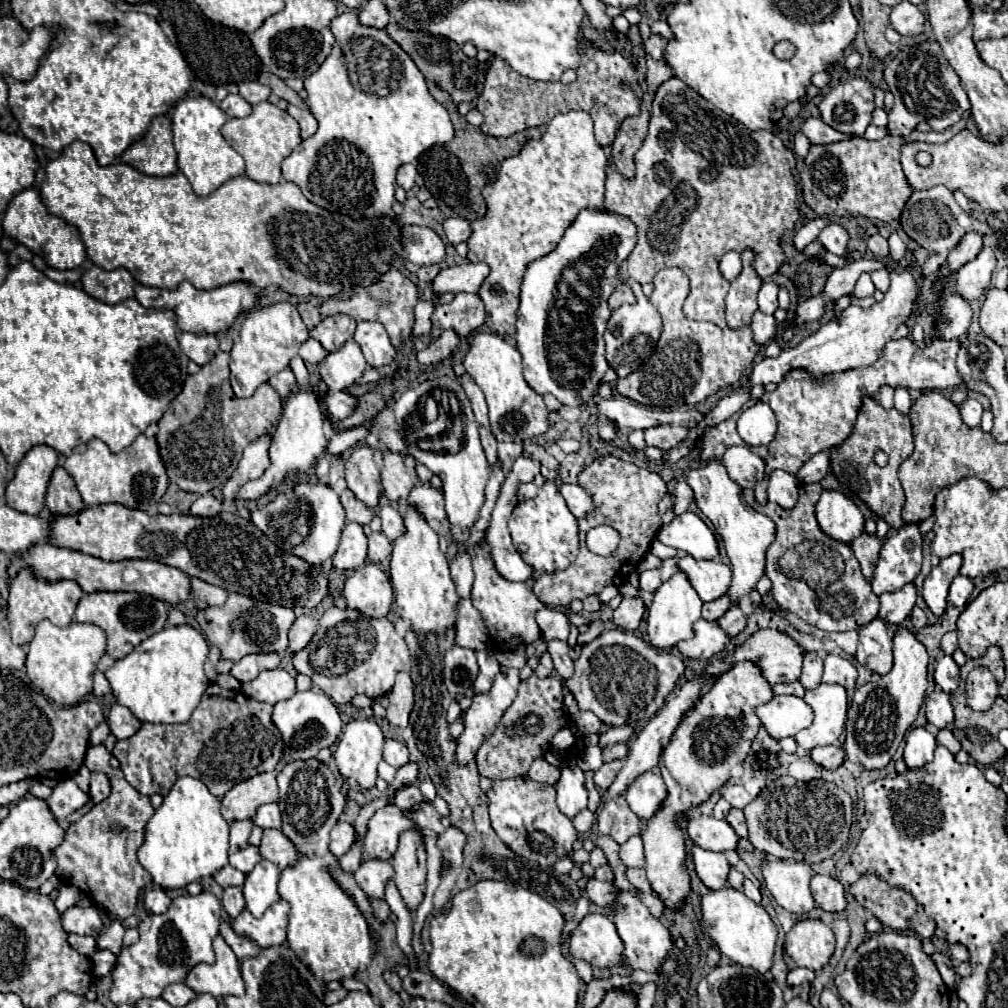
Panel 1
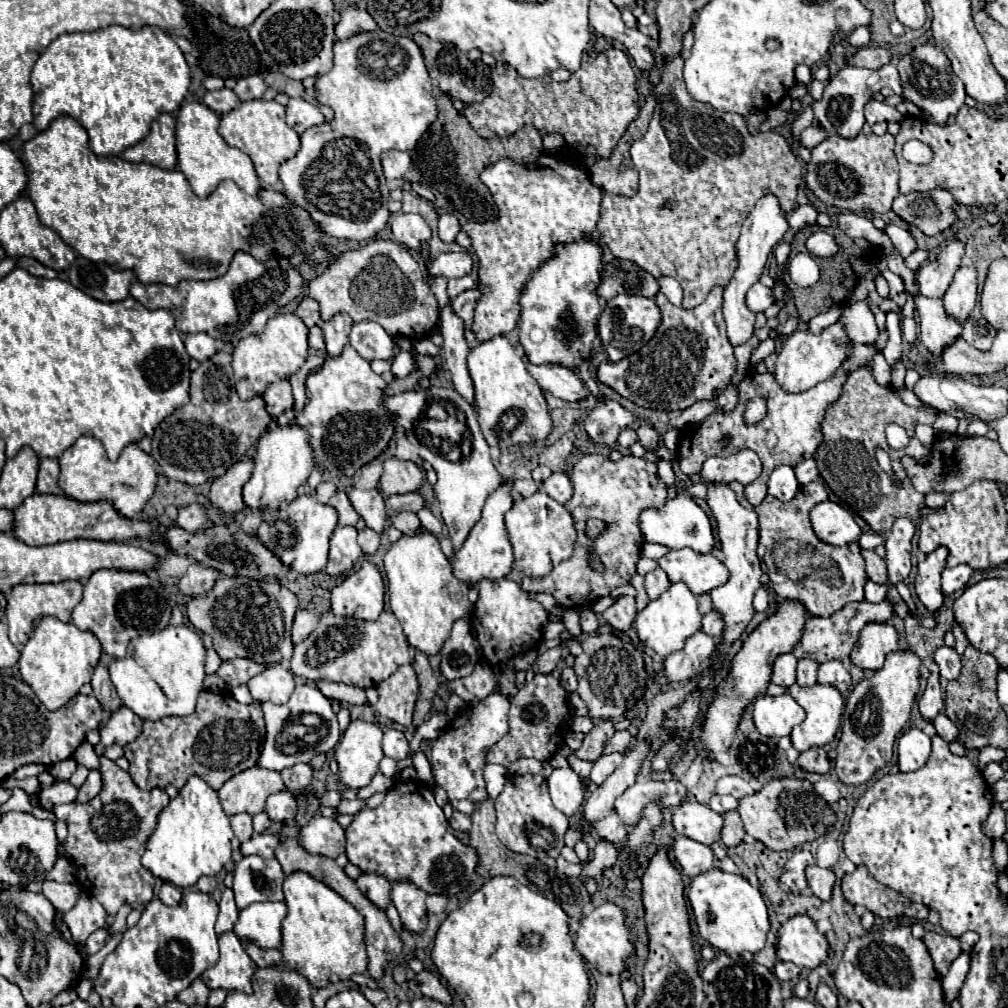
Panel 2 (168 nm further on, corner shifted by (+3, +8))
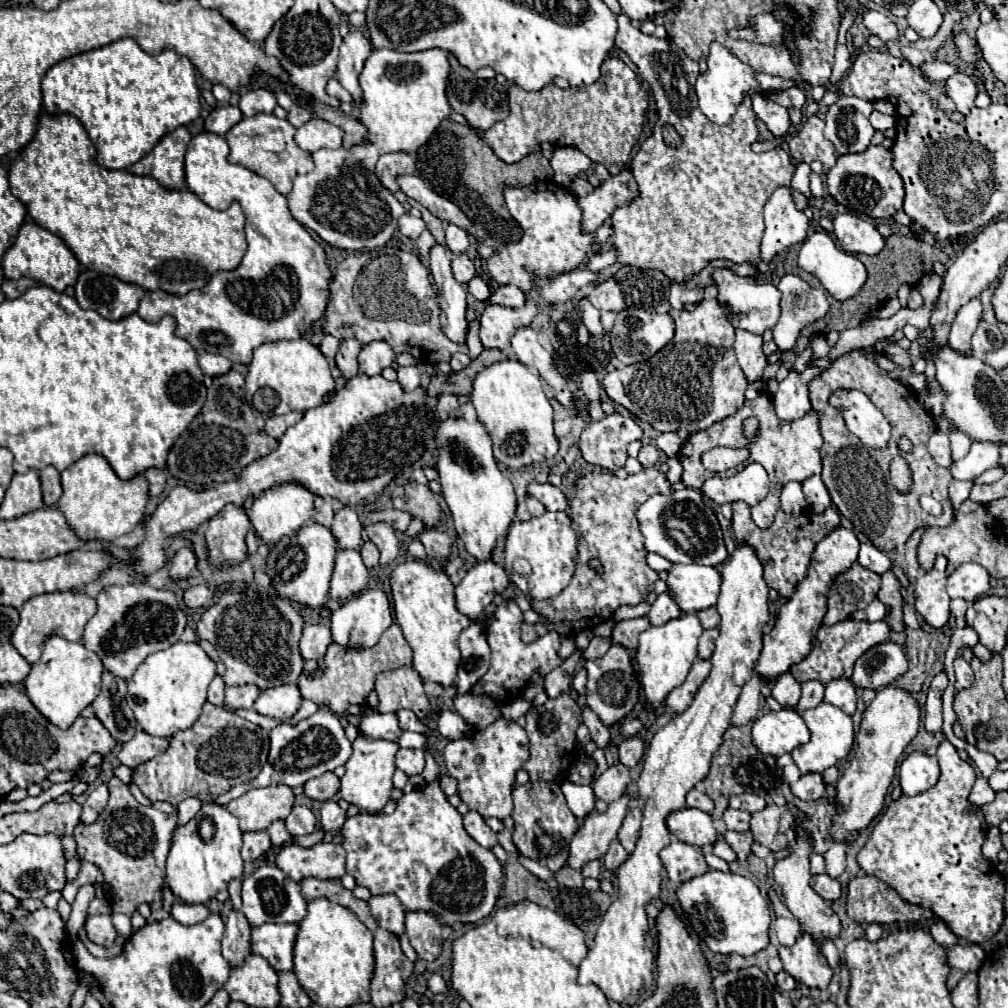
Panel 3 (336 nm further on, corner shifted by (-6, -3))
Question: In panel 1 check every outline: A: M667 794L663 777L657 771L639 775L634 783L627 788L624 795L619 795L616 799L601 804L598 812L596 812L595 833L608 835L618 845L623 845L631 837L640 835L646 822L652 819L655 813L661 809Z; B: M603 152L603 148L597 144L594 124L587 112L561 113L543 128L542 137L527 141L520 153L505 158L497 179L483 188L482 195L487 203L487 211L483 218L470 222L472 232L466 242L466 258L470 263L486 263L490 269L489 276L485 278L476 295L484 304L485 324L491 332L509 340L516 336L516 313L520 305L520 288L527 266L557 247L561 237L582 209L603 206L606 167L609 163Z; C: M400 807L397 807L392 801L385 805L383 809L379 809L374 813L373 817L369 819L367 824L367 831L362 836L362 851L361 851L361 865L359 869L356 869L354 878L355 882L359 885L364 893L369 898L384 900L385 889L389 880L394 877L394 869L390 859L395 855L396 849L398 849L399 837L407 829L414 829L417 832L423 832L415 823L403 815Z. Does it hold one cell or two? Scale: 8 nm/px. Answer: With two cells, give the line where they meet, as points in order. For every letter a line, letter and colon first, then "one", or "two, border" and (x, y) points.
A: two, border (624, 795), (628, 808), (643, 826)
B: one
C: two, border (362, 862), (369, 858), (378, 858), (389, 862)

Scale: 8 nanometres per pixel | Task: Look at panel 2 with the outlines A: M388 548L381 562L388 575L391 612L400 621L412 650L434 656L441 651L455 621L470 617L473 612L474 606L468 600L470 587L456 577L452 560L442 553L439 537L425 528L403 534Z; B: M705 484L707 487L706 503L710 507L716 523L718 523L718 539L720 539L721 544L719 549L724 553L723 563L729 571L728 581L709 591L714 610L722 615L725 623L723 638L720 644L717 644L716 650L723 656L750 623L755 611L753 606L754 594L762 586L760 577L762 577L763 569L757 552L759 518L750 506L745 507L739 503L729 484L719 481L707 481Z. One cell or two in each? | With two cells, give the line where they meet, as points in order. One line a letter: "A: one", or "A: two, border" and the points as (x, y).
A: one
B: one

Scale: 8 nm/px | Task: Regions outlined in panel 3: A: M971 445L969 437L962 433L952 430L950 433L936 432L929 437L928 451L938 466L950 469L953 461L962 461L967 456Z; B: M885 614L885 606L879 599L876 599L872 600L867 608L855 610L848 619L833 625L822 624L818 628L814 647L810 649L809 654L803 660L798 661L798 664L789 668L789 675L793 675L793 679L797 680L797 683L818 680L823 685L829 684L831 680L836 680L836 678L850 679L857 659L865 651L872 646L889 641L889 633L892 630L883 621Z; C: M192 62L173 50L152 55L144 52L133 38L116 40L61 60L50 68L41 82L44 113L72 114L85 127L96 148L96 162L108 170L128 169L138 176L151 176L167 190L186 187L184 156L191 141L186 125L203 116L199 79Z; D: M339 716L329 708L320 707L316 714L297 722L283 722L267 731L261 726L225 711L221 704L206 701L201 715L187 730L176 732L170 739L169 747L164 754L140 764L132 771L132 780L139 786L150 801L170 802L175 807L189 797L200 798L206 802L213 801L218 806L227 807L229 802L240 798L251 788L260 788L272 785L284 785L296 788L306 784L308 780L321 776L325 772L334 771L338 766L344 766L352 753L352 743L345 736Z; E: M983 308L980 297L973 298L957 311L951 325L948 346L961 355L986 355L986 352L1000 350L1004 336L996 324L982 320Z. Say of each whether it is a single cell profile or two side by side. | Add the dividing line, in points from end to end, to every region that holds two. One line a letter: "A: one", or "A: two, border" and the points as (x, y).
A: two, border (948, 433), (951, 458), (953, 460)
B: two, border (849, 617), (861, 621), (882, 620)
C: two, border (185, 126), (179, 125), (169, 131), (129, 169)
D: two, border (269, 732), (269, 749), (266, 760), (255, 777), (247, 782), (233, 785), (212, 800)
E: two, border (981, 318), (970, 339), (971, 351), (973, 353)

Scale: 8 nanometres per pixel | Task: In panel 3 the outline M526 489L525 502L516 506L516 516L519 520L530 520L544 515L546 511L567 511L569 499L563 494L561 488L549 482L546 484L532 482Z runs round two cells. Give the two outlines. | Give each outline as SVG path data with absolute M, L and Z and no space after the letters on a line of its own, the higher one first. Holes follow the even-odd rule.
M532 482L526 489L527 495L539 500L543 507L546 508L546 511L567 511L569 499L563 494L561 488L549 482L546 482L546 484Z
M527 495L525 502L519 503L518 506L516 506L516 516L521 521L542 516L544 512L546 512L546 508L543 507L543 504L541 504L539 500L534 499L533 496Z

